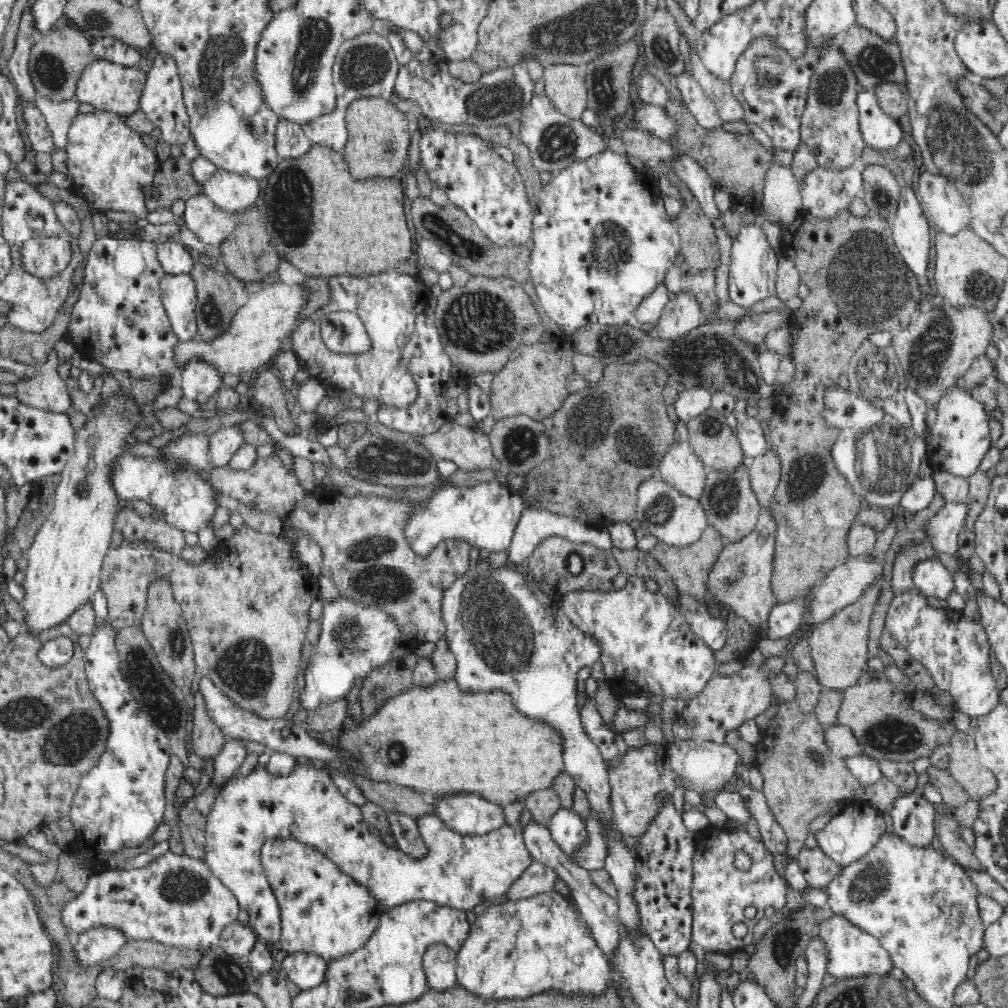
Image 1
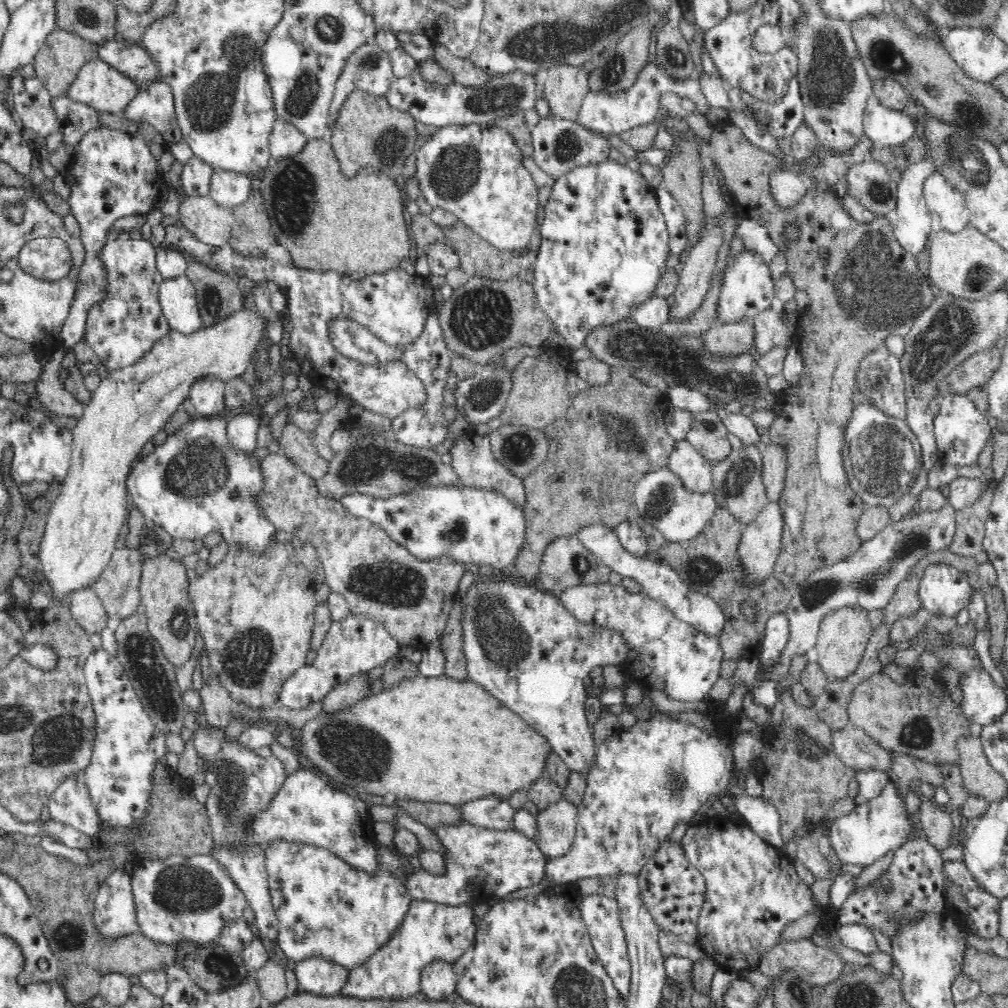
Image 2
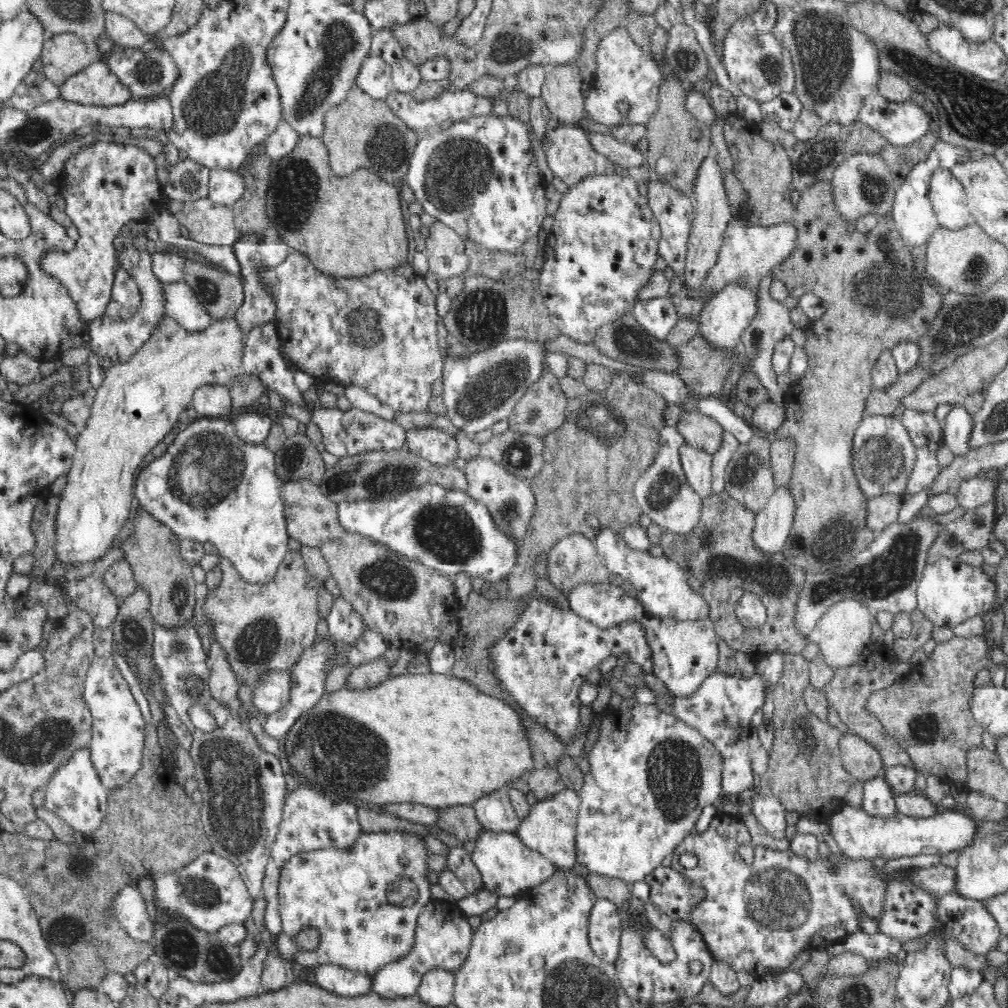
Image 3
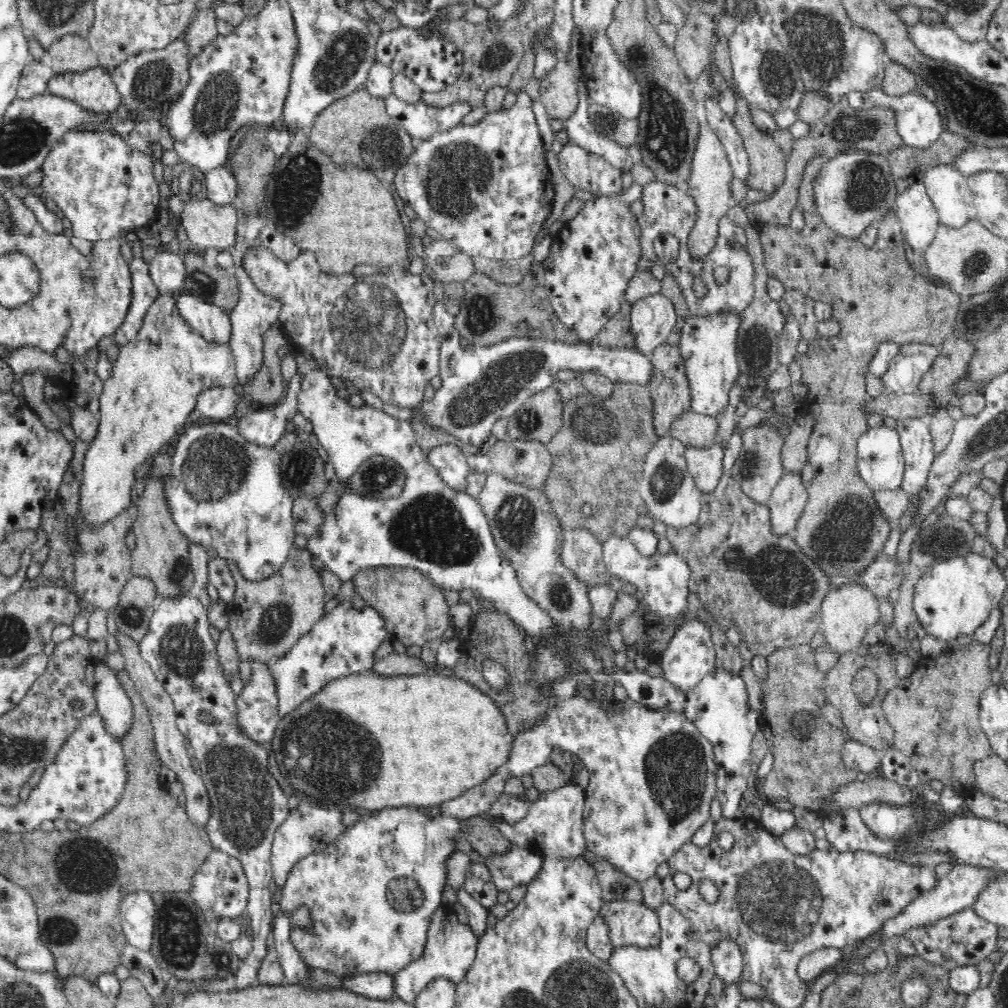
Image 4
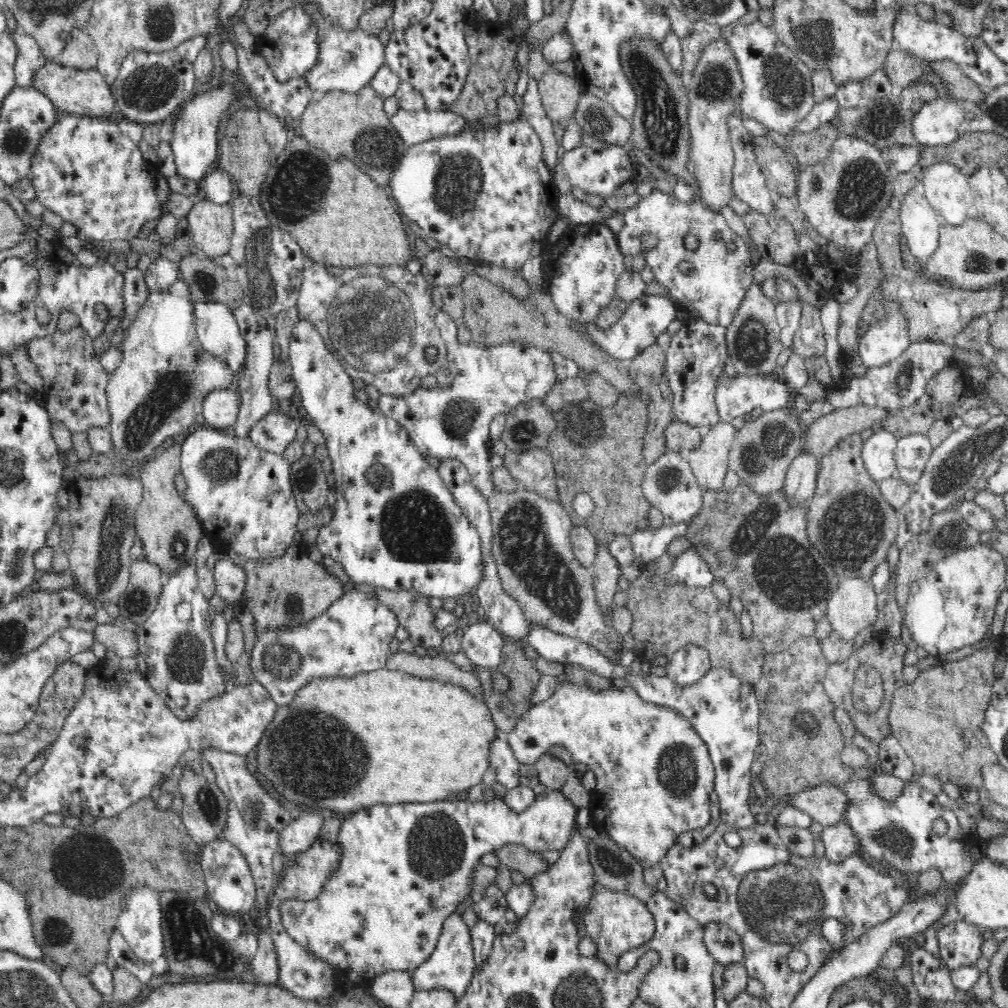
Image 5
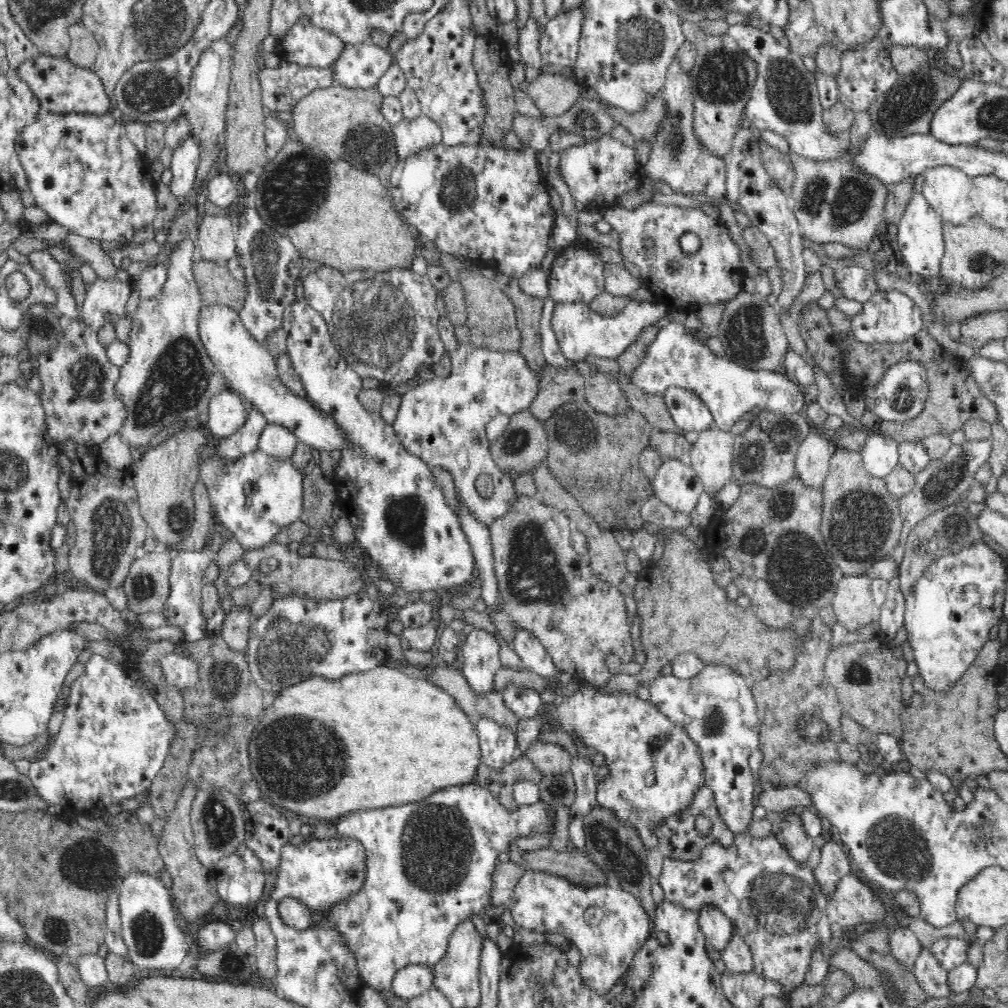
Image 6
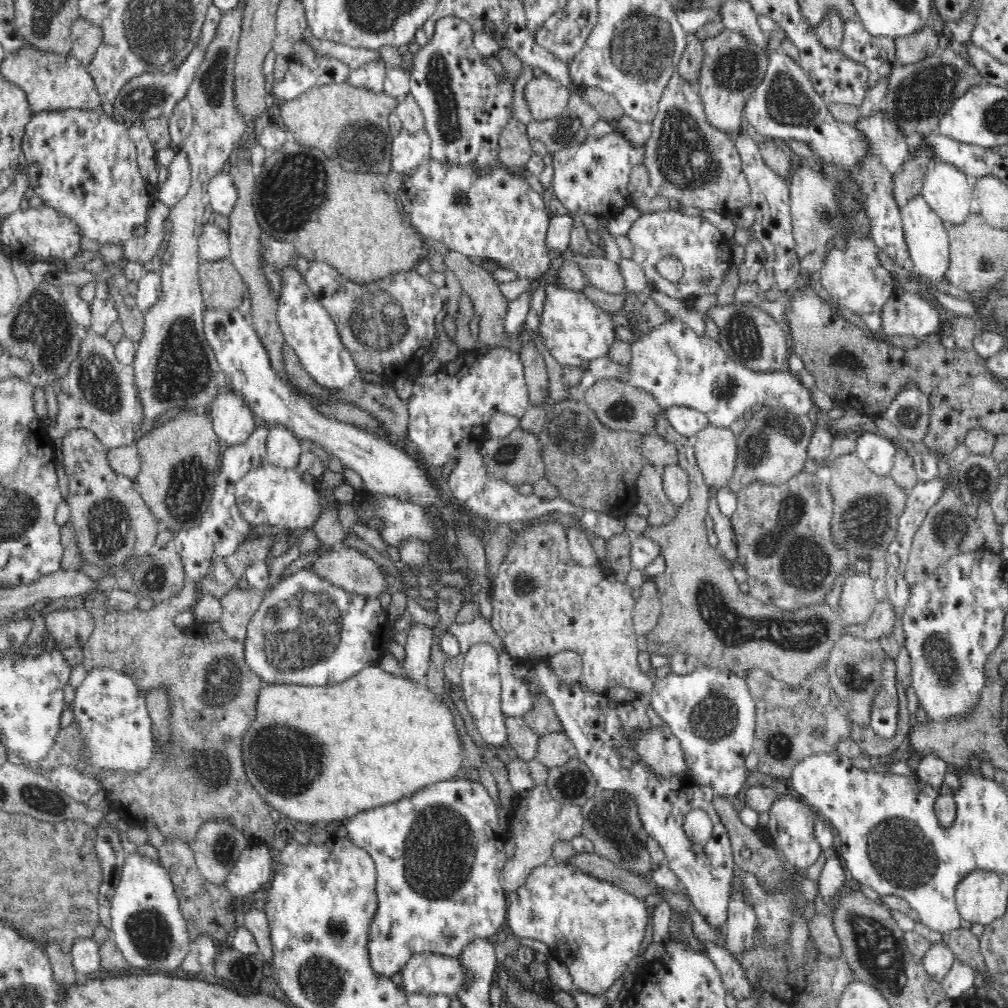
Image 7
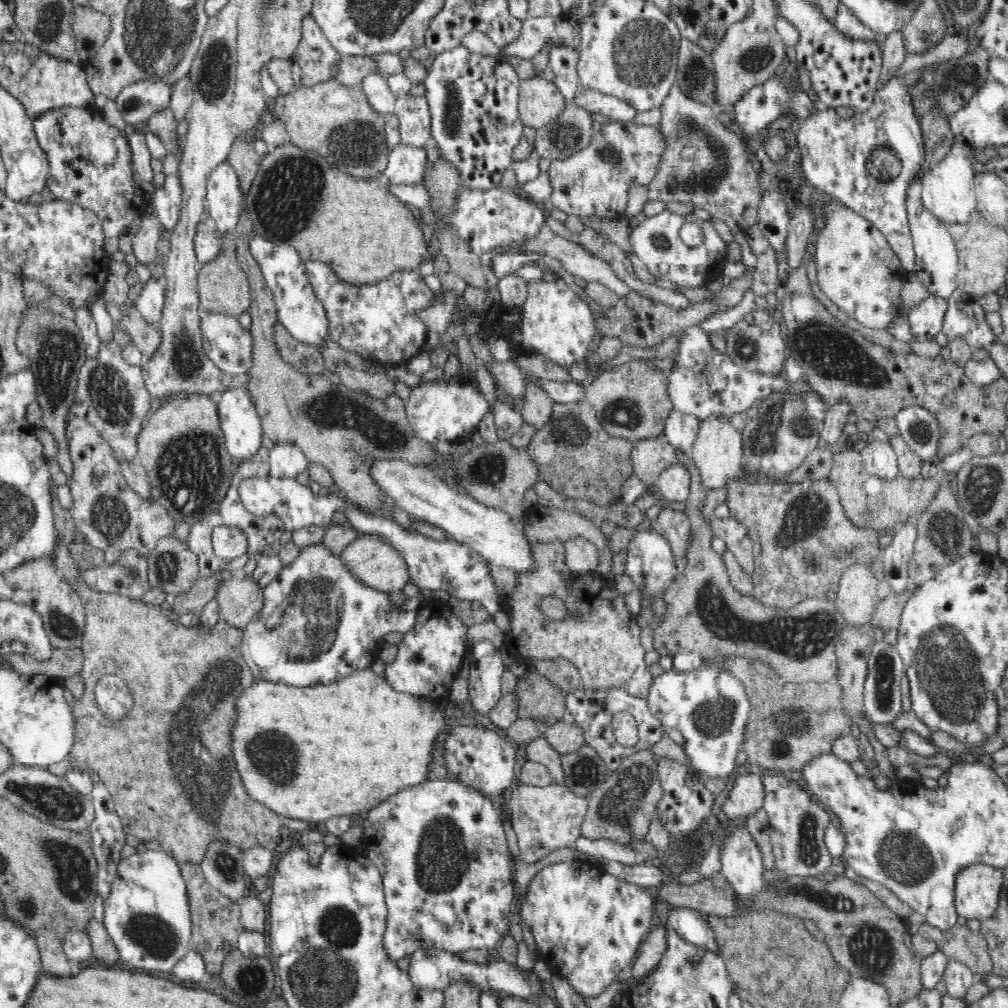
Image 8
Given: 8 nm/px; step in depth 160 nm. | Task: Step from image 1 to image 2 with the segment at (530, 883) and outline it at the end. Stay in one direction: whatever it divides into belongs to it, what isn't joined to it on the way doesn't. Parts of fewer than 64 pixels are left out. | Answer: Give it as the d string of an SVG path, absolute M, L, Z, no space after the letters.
M650 717L648 720L638 720L631 728L627 730L620 728L615 734L612 734L608 741L602 745L601 753L596 756L595 764L594 768L590 768L588 771L588 776L584 778L585 792L582 804L577 807L578 832L572 847L568 854L558 856L555 859L547 858L546 864L544 864L544 878L552 880L558 885L574 883L582 878L615 877L618 874L634 874L638 876L642 866L654 856L654 852L660 846L660 842L664 842L666 836L670 835L680 822L685 822L690 826L693 814L698 810L698 807L708 802L712 794L724 792L734 773L733 750L730 747L730 743L726 742L723 737L709 734L707 731L703 731L682 719L658 719L656 717Z

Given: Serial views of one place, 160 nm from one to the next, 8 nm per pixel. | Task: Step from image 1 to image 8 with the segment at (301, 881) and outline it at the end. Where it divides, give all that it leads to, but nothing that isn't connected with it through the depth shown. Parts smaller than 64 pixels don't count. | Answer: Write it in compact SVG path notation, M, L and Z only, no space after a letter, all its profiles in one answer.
M427 780L418 785L408 787L382 801L378 806L365 813L364 836L372 836L362 840L364 856L369 859L380 871L387 905L387 927L383 934L383 946L392 961L398 961L407 955L411 955L418 948L436 948L451 953L464 952L464 950L480 950L487 948L495 951L499 948L510 926L510 906L516 896L517 888L512 882L514 874L514 859L508 851L507 837L498 811L490 807L490 800L478 793L472 787L462 783L448 780Z

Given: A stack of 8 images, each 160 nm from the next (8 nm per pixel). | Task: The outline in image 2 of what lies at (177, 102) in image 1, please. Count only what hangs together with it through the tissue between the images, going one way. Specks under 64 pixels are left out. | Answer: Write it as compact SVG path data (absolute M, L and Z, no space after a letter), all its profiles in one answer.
M158 76L141 87L136 98L130 101L128 108L119 117L126 118L129 124L133 122L148 124L154 132L159 132L163 136L167 146L178 144L183 140L175 108L170 83L166 82L162 76Z

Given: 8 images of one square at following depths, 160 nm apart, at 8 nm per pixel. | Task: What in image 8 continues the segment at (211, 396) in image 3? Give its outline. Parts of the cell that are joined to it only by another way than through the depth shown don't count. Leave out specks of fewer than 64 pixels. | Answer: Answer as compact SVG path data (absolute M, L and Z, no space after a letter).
M233 385L222 393L222 399L216 402L223 440L231 457L236 462L251 459L262 448L263 427L255 402L248 390L239 385Z

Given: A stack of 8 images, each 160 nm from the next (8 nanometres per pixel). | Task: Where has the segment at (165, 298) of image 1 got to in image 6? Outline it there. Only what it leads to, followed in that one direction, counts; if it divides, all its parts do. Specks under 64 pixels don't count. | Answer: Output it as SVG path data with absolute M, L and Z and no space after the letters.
M212 304L201 305L198 317L198 334L208 357L217 365L230 382L232 391L238 393L247 405L254 405L265 415L267 422L288 428L298 441L318 451L332 452L345 445L336 423L316 410L306 398L294 395L278 379L275 359L267 347L260 347L257 340L246 330L239 312L231 307Z

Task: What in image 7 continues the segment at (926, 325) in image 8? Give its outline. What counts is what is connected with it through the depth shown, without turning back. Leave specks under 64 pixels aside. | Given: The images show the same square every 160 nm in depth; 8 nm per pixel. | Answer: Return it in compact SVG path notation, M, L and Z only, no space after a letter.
M895 290L880 313L883 332L888 336L925 337L940 332L940 310L918 295Z

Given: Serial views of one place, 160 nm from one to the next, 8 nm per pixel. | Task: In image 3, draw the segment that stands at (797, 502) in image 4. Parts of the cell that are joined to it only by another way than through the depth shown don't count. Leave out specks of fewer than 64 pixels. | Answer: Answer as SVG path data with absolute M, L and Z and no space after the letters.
M776 488L775 494L769 499L766 507L755 513L754 524L751 530L751 542L753 542L755 549L765 554L765 556L772 556L772 554L781 552L787 536L790 534L794 513L794 499L790 495L789 488Z

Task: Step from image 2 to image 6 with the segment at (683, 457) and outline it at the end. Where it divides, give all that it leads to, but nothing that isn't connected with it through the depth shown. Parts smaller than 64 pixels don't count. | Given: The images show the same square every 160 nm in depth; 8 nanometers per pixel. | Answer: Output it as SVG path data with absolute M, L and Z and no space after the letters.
M713 426L698 433L698 439L686 455L702 484L703 492L716 498L733 477L734 435Z

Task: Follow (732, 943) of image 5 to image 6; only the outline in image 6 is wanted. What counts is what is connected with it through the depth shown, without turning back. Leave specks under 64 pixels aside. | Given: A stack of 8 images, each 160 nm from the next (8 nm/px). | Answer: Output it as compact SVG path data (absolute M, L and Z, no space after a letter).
M706 908L698 912L699 927L703 932L705 941L712 950L722 953L732 940L732 923L716 909Z

